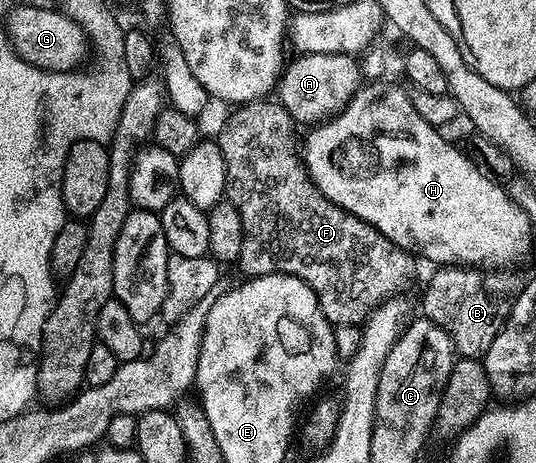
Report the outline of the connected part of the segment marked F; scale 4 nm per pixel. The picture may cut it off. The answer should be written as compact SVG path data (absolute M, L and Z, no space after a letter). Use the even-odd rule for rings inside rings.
M255 101L252 103L243 103L230 115L230 120L222 127L222 132L216 136L218 148L224 153L224 165L226 166L226 193L225 198L232 204L236 205L236 213L240 213L240 221L244 224L244 243L240 245L240 257L237 266L242 267L244 275L253 277L256 275L295 275L300 277L314 290L318 298L320 309L326 313L326 320L332 325L352 326L361 325L366 322L366 318L374 308L379 307L381 303L385 303L387 299L393 299L399 294L398 291L410 278L414 275L415 256L407 253L403 247L398 247L392 241L388 241L388 237L384 237L384 233L377 231L372 225L368 225L368 221L360 221L360 217L356 217L352 213L348 213L344 209L340 209L332 201L328 201L320 193L320 189L316 189L316 185L310 182L310 174L306 172L306 168L300 158L300 147L294 143L294 130L296 124L294 118L282 108L282 104L277 101Z

